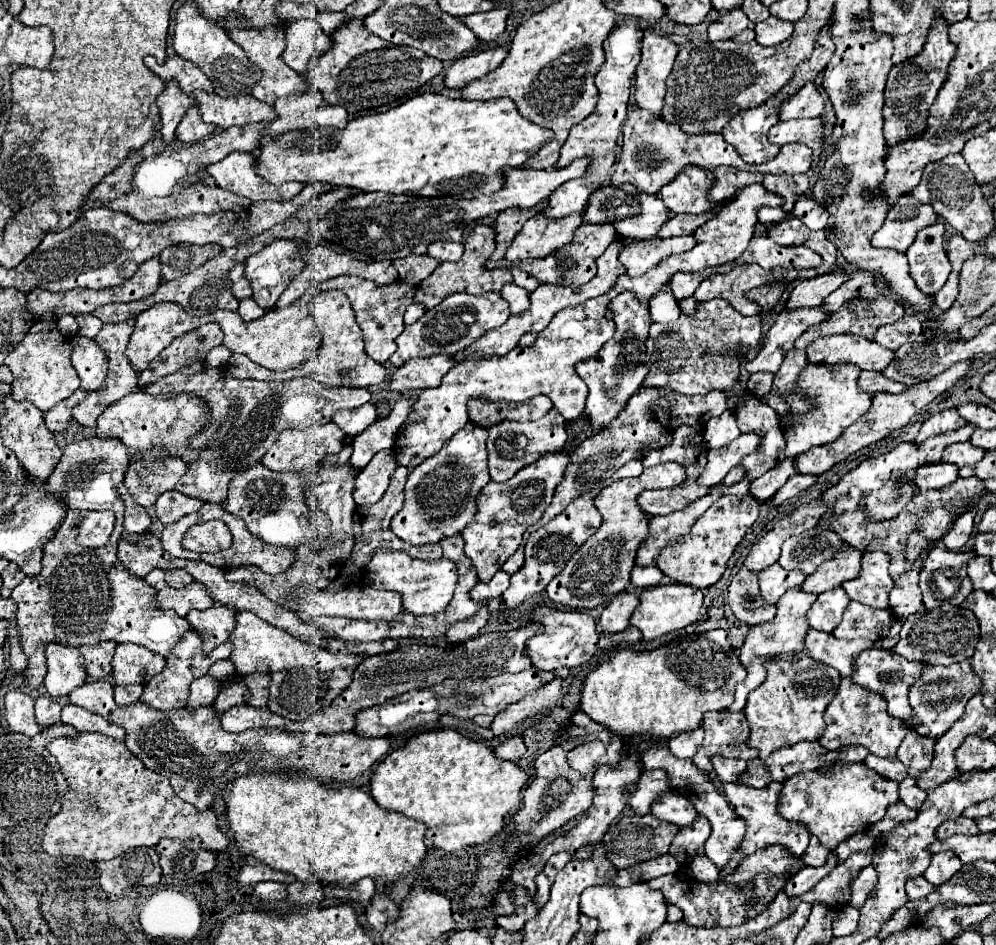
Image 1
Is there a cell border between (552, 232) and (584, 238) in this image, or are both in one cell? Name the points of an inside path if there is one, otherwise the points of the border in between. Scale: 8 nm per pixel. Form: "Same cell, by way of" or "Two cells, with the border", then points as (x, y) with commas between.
Two cells, with the border (538, 256), (552, 255), (555, 251), (559, 251), (560, 248), (567, 246), (572, 242), (575, 231), (578, 229), (578, 226), (581, 226), (581, 223)

